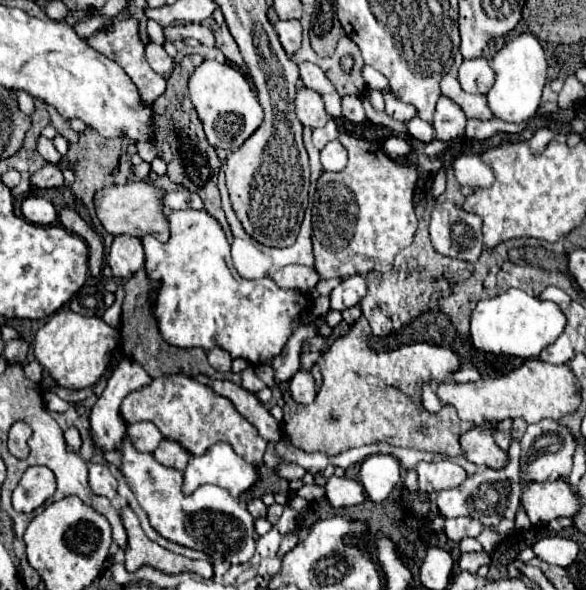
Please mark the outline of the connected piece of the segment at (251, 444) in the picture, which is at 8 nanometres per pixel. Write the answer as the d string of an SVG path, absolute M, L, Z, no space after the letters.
M164 375L154 379L148 387L130 393L122 401L120 413L128 424L140 421L154 423L164 439L180 443L194 457L206 453L218 441L228 441L234 447L234 451L252 465L262 465L262 457L266 453L266 441L236 411L230 399L212 391L210 385L198 383L190 377Z

